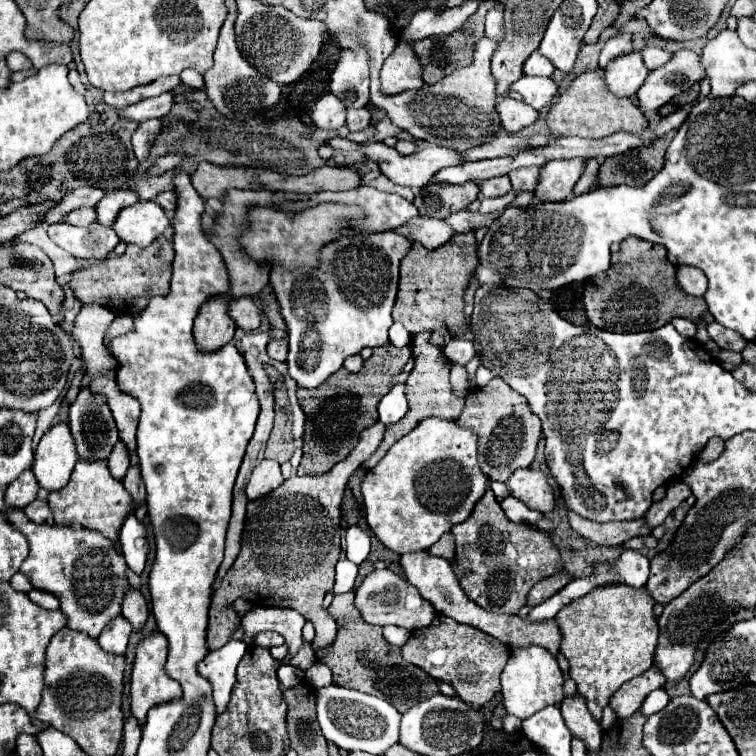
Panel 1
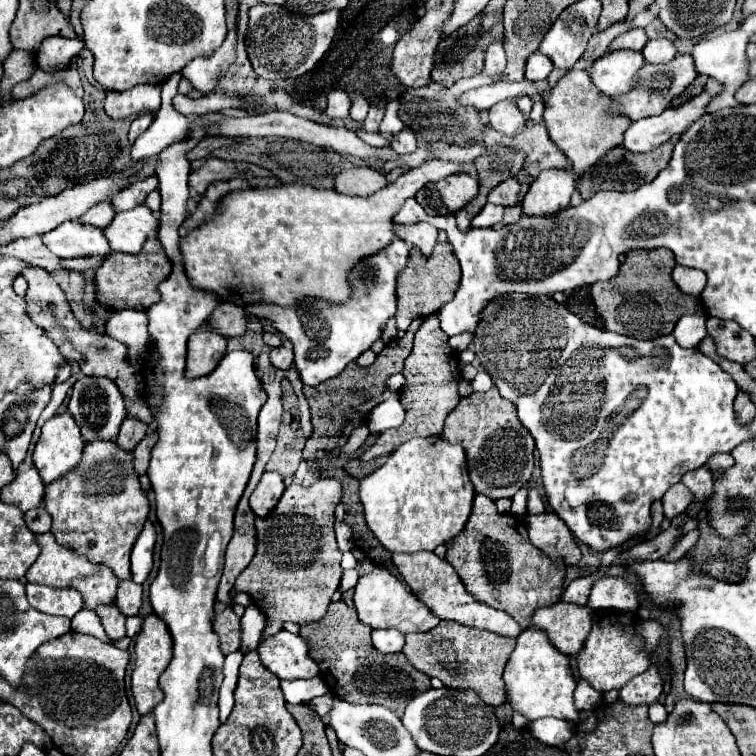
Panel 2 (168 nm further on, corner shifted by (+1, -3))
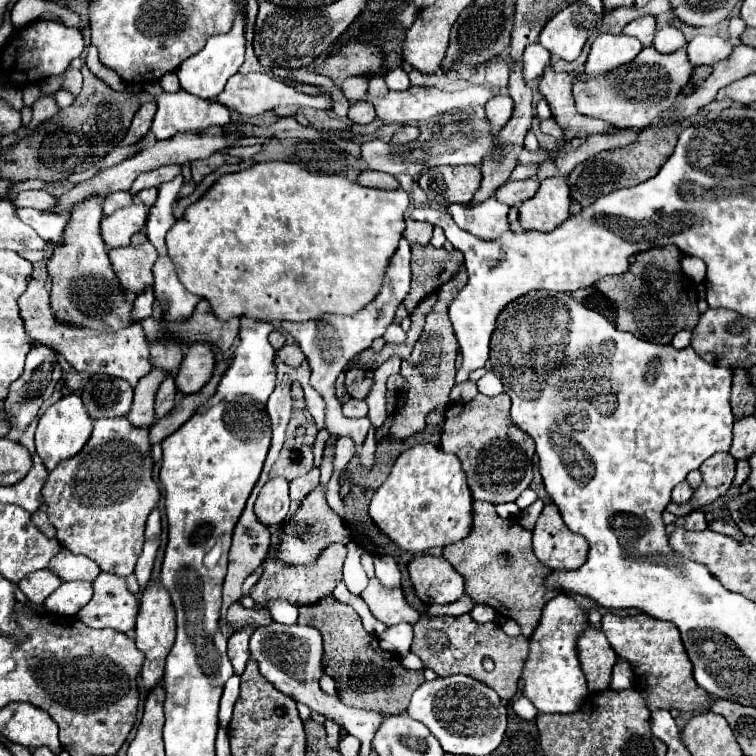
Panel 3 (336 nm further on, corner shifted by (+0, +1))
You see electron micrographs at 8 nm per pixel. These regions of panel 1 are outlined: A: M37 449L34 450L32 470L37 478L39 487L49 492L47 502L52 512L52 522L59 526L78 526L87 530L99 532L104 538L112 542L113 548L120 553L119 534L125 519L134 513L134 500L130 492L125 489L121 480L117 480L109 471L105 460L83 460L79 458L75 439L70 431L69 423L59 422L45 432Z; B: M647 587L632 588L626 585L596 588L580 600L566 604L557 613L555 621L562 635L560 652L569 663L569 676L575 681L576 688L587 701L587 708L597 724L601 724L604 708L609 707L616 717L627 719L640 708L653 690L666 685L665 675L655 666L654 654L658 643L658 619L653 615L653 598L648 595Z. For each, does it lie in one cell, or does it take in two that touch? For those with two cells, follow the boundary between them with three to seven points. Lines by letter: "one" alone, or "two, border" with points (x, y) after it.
A: two, border (79, 458), (66, 483), (62, 487), (49, 492)
B: two, border (654, 663), (625, 681), (610, 696), (609, 706)

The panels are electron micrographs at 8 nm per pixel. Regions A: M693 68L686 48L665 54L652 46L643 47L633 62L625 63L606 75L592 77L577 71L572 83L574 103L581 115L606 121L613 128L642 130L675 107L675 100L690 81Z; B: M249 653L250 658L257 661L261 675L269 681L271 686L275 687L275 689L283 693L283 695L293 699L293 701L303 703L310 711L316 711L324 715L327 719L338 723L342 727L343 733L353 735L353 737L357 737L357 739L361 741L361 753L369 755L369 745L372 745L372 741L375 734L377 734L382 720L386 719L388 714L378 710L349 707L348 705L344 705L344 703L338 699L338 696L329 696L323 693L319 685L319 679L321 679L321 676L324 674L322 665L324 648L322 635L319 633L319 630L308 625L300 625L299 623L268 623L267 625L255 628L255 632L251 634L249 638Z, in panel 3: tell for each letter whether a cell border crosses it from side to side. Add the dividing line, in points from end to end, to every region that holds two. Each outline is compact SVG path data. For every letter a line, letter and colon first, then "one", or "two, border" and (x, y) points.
A: one
B: one

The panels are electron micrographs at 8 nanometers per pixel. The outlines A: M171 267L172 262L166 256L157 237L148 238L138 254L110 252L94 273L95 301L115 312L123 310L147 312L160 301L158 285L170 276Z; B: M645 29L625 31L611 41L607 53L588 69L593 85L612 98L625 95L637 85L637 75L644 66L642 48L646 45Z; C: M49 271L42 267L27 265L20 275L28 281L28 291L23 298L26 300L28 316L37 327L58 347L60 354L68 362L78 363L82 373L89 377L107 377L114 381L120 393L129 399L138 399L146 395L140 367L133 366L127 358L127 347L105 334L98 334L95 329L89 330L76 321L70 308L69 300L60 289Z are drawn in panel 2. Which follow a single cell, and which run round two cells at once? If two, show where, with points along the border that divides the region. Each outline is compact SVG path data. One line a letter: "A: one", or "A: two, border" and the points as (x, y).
A: one
B: two, border (607, 52), (618, 49), (640, 52)
C: one

